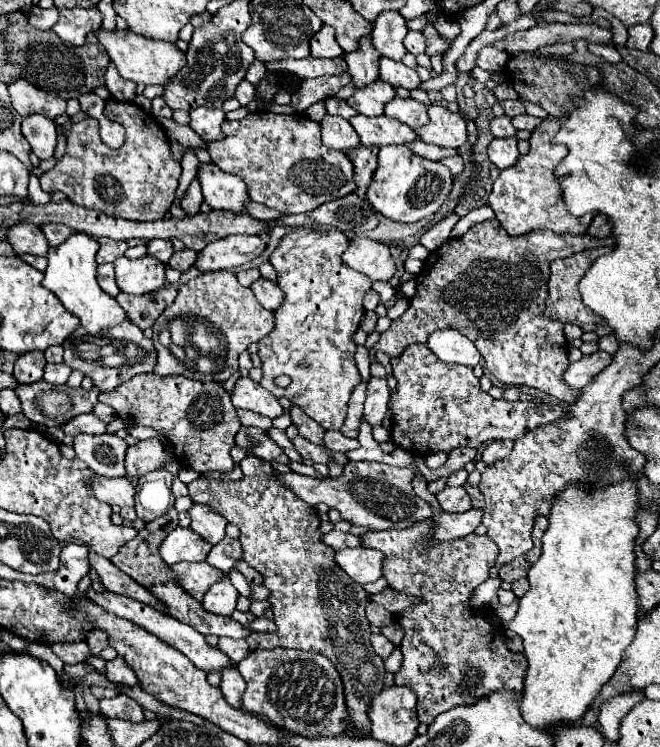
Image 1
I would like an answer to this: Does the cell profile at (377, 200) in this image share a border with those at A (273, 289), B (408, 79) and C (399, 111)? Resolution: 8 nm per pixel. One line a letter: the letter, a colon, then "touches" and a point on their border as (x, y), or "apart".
A: apart
B: apart
C: apart

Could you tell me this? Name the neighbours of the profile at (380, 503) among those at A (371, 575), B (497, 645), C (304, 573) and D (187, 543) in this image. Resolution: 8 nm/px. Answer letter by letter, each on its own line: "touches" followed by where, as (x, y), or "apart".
A: apart
B: touches (403, 528)
C: touches (290, 490)
D: apart

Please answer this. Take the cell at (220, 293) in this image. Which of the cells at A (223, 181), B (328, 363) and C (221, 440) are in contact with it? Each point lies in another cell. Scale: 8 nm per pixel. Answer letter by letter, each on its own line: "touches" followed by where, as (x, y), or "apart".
A: apart
B: touches (272, 329)
C: touches (186, 377)

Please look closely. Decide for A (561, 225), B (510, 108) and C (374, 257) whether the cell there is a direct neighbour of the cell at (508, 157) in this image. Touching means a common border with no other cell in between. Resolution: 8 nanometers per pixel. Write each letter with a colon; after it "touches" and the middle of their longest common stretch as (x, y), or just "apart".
A: touches (512, 165)
B: apart
C: apart

